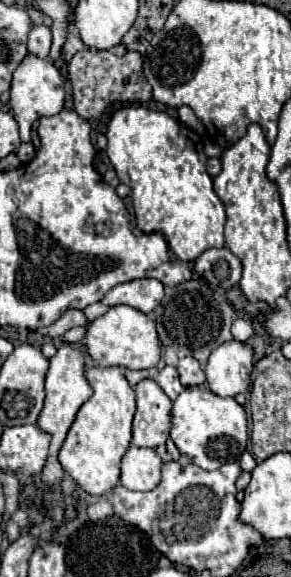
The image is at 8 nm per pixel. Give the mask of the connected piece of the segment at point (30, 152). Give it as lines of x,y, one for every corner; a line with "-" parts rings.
21,143
16,155
22,164
29,163
36,155
36,150
31,143

